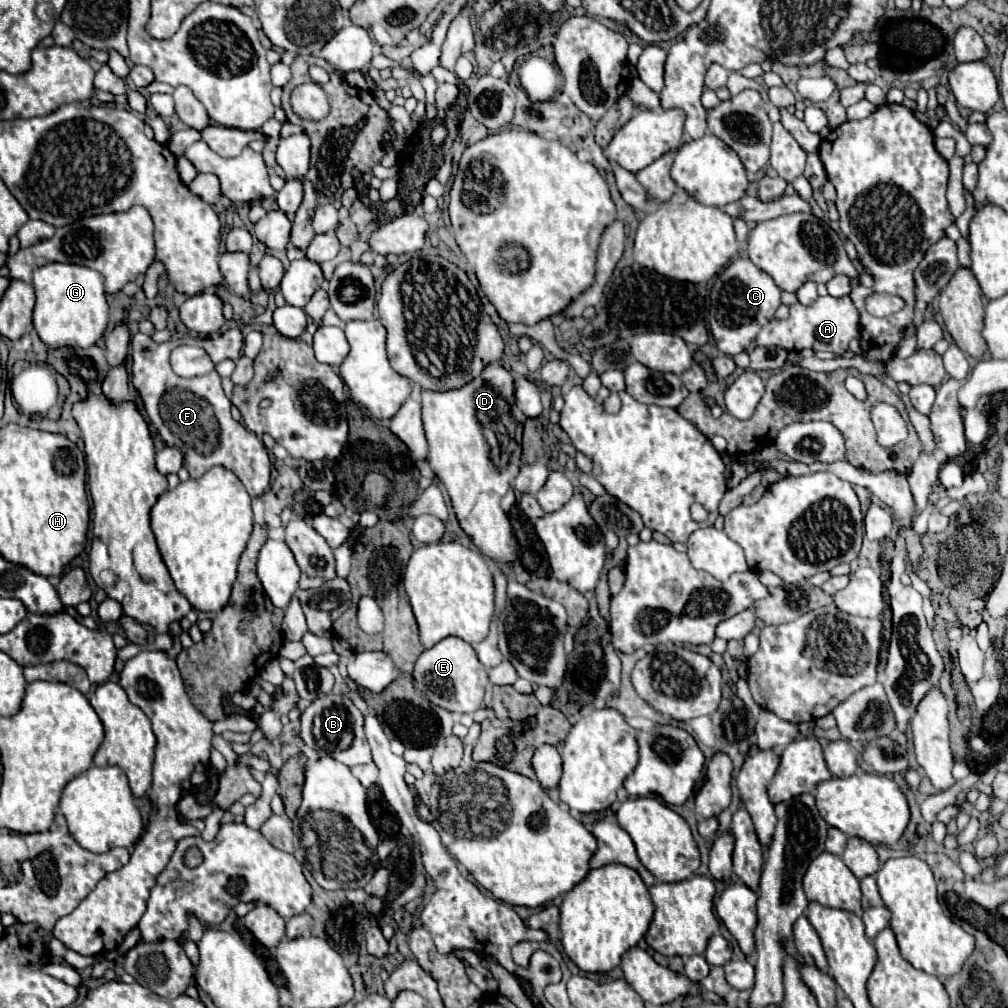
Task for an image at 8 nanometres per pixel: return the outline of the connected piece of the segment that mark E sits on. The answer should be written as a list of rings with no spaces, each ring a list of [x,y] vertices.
[[[448,636],[420,654],[414,666],[414,680],[432,704],[462,714],[472,714],[482,706],[484,688],[488,684],[486,670],[480,664],[474,648],[456,636]]]

